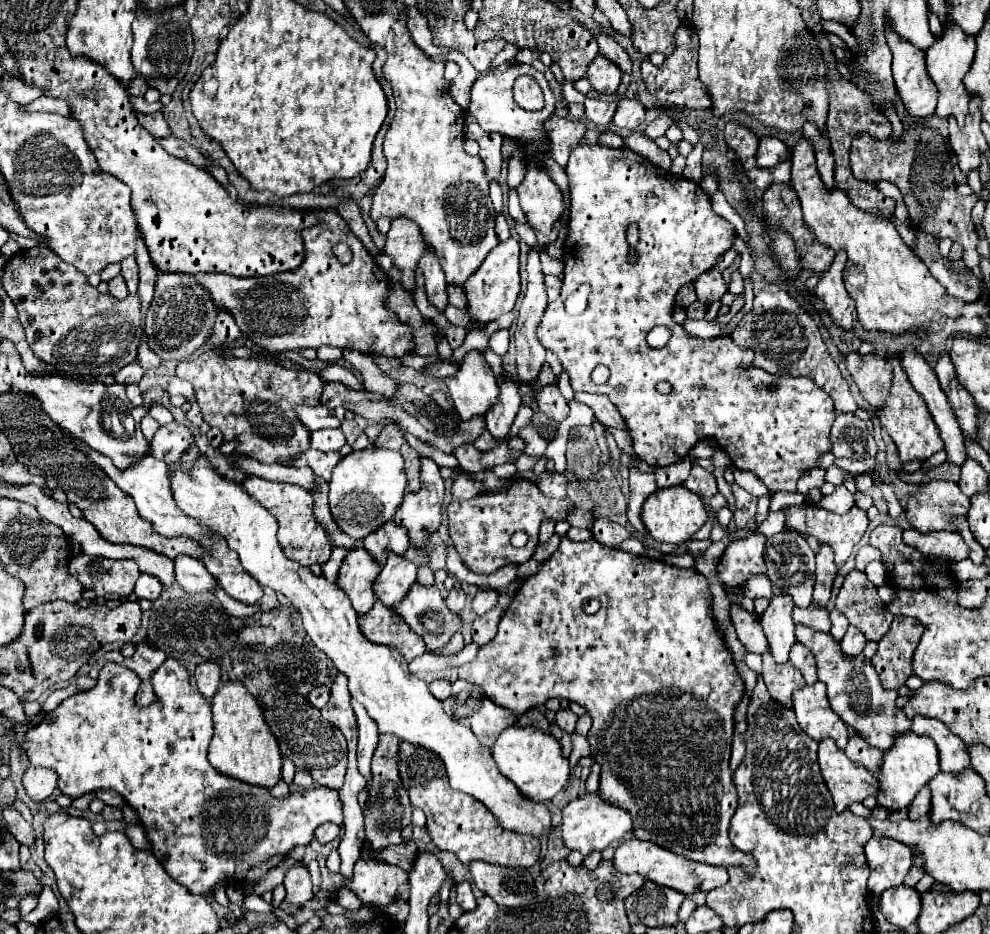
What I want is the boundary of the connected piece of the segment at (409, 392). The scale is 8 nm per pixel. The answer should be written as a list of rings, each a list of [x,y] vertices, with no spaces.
[[[325,383],[323,385],[323,397],[319,401],[321,405],[327,405],[327,409],[335,409],[335,407],[345,407],[347,411],[353,411],[355,415],[361,415],[363,419],[367,419],[369,423],[395,423],[401,427],[403,433],[411,433],[417,439],[445,451],[451,453],[455,447],[465,445],[465,443],[473,443],[477,441],[477,437],[485,431],[487,423],[483,421],[483,417],[473,417],[471,421],[463,421],[457,413],[453,411],[443,411],[433,397],[425,397],[425,391],[409,385],[409,383],[401,383],[399,385],[399,401],[383,401],[383,397],[375,397],[375,393],[367,393],[365,389],[351,389],[343,383]]]

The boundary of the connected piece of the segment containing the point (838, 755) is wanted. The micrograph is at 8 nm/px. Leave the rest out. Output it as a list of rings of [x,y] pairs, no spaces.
[[[835,741],[819,743],[819,765],[839,813],[843,813],[851,803],[861,803],[865,797],[879,791],[879,783],[873,773],[847,759]]]

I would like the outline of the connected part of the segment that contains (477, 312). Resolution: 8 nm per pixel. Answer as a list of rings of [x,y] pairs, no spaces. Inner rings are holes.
[[[511,237],[507,241],[501,241],[495,249],[491,249],[491,253],[483,261],[483,265],[479,265],[479,269],[465,281],[463,291],[467,297],[467,311],[473,319],[477,319],[483,325],[489,321],[495,321],[497,317],[501,317],[503,313],[509,313],[513,309],[519,289],[521,289],[519,243]]]

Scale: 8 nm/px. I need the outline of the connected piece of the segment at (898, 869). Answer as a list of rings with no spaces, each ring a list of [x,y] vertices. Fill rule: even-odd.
[[[869,839],[865,845],[867,865],[871,869],[869,891],[881,895],[885,889],[903,883],[909,867],[913,865],[913,853],[907,845],[891,839]]]

